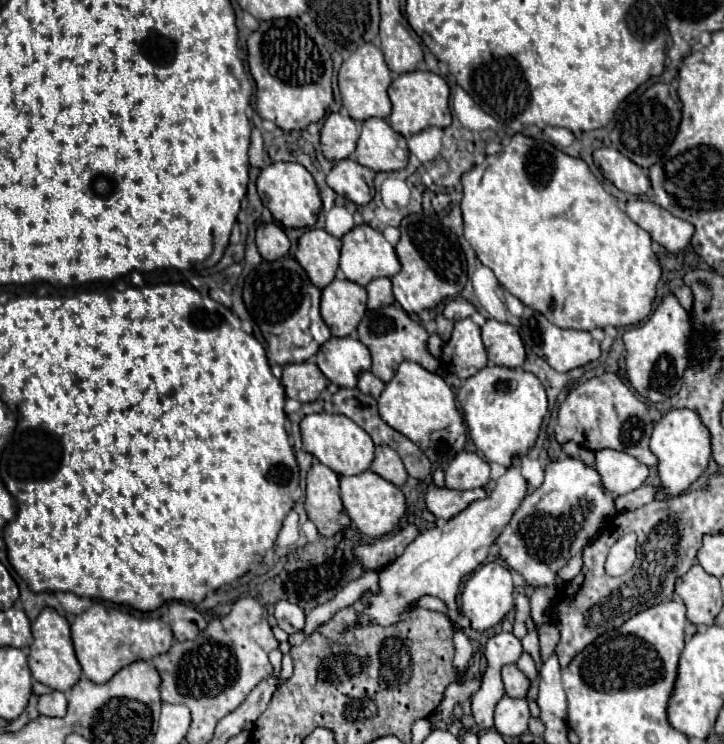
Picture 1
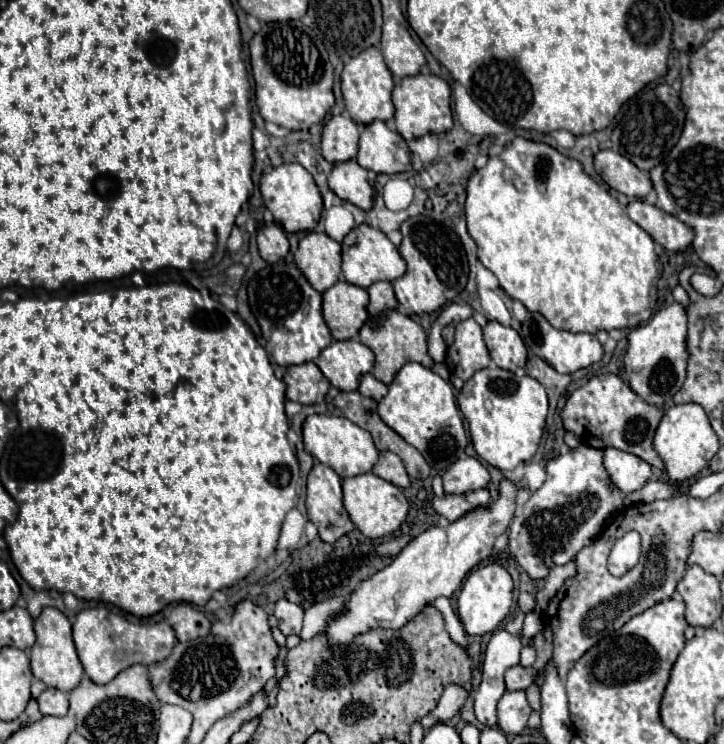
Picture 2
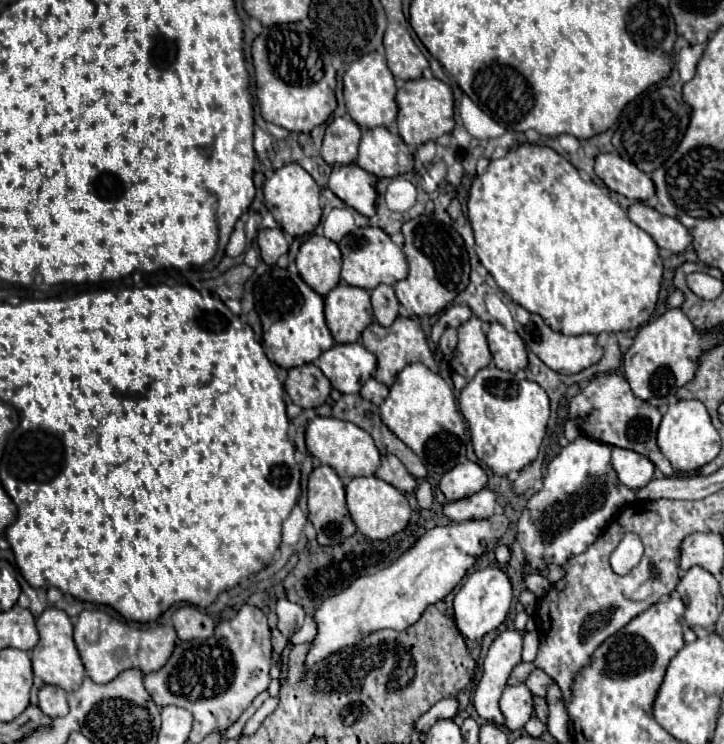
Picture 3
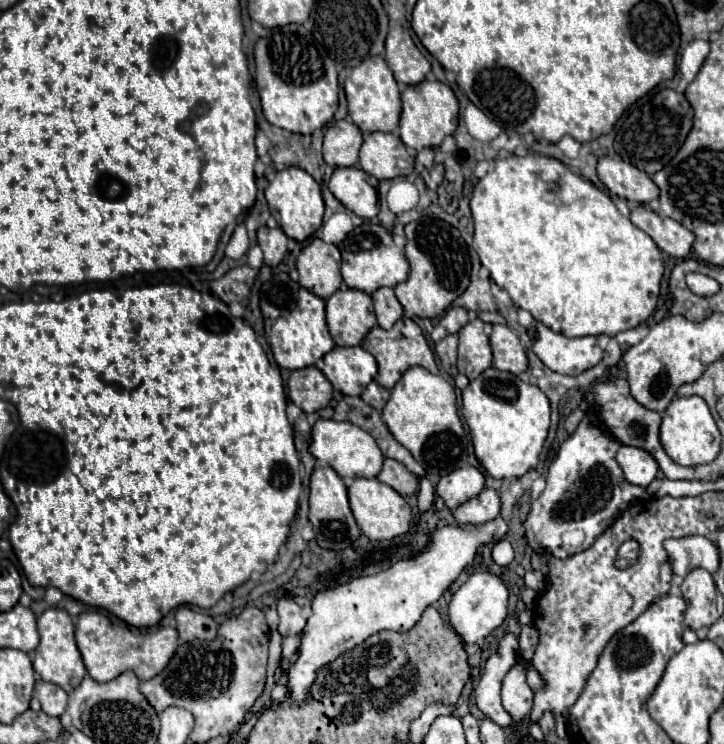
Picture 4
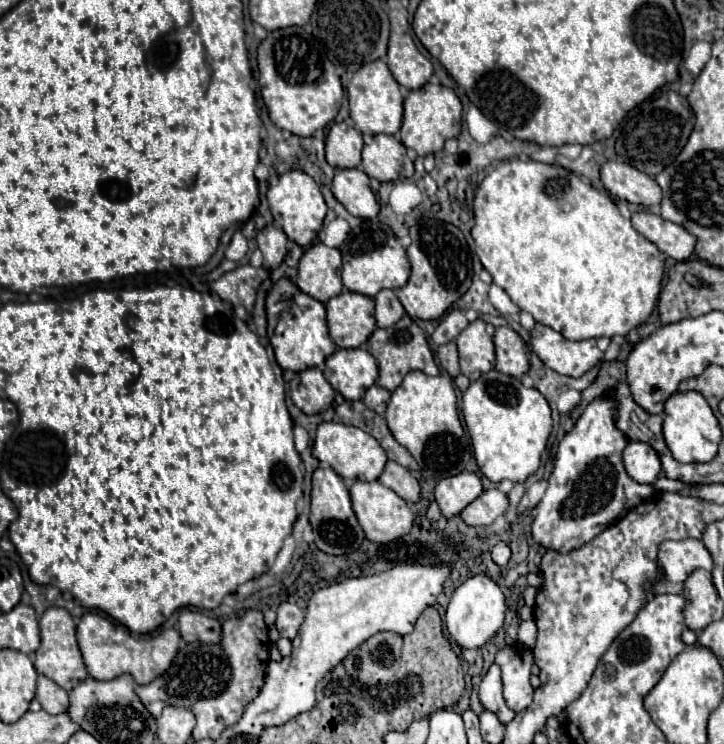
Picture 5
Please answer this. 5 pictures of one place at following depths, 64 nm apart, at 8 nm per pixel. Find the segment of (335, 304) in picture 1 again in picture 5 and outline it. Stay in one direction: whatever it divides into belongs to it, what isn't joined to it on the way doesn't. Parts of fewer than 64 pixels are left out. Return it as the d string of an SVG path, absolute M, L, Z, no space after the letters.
M342 290L326 302L328 330L338 348L358 348L376 328L374 300L370 296Z

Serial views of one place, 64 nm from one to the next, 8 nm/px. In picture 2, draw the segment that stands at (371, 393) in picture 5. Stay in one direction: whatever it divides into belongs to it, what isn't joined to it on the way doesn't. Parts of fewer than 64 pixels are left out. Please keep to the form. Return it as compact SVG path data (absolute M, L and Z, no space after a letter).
M364 374L362 380L360 380L360 388L358 392L362 396L368 396L368 398L374 398L376 402L380 400L380 396L384 396L384 392L388 392L388 386L382 384L380 380L376 380L372 374Z

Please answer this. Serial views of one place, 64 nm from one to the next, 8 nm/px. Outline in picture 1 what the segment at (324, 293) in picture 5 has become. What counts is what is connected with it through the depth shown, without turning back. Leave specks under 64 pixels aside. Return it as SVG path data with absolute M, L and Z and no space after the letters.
M320 228L306 230L298 240L298 250L294 258L320 290L328 286L336 276L340 246L342 244L338 238Z

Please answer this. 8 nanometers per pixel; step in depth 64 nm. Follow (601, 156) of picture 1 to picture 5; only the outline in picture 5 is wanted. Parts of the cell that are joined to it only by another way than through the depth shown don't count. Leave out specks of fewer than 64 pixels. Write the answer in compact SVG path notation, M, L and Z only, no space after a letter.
M612 160L604 162L600 166L600 180L612 196L632 204L652 206L660 204L662 200L660 186L654 182L654 178L632 168L630 164L612 162Z

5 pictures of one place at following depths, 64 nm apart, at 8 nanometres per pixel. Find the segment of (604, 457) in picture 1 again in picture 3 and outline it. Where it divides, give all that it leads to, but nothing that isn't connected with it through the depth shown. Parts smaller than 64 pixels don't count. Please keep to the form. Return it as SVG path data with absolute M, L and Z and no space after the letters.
M612 448L610 464L618 474L620 484L630 490L644 488L654 474L654 464L646 456L640 456L638 452L628 452L624 448Z

